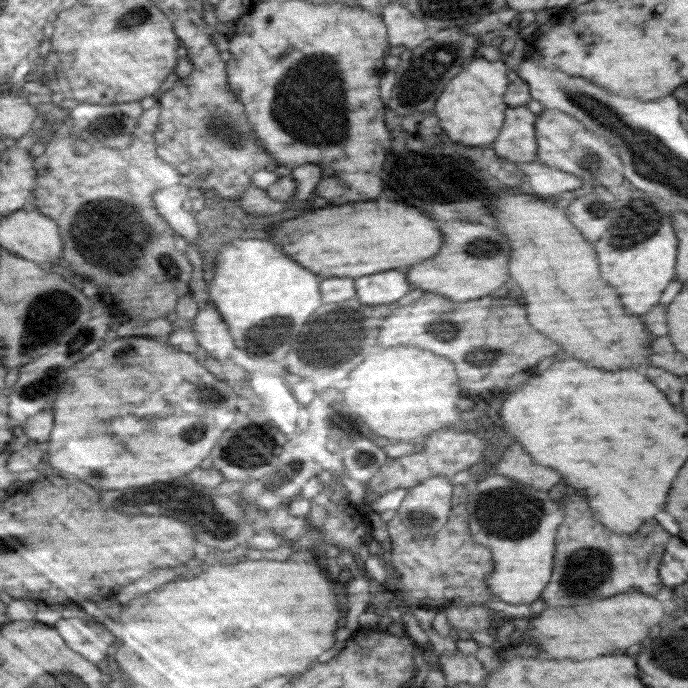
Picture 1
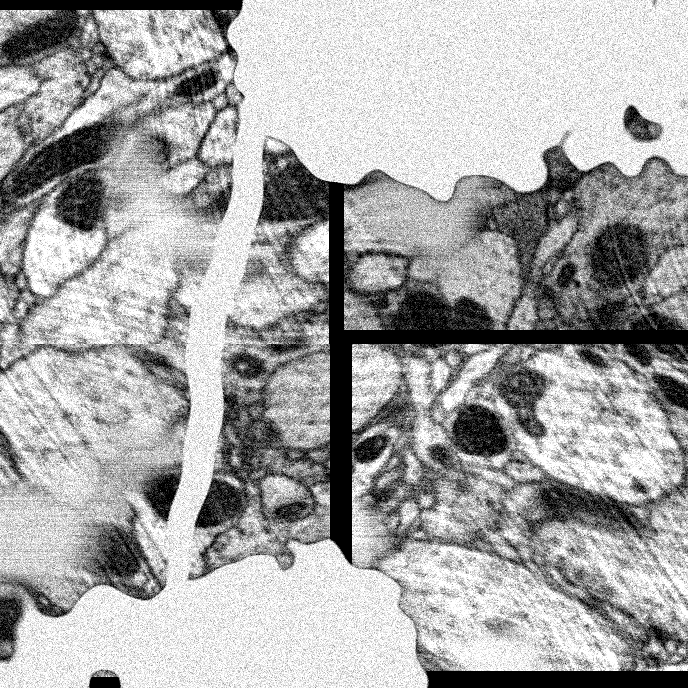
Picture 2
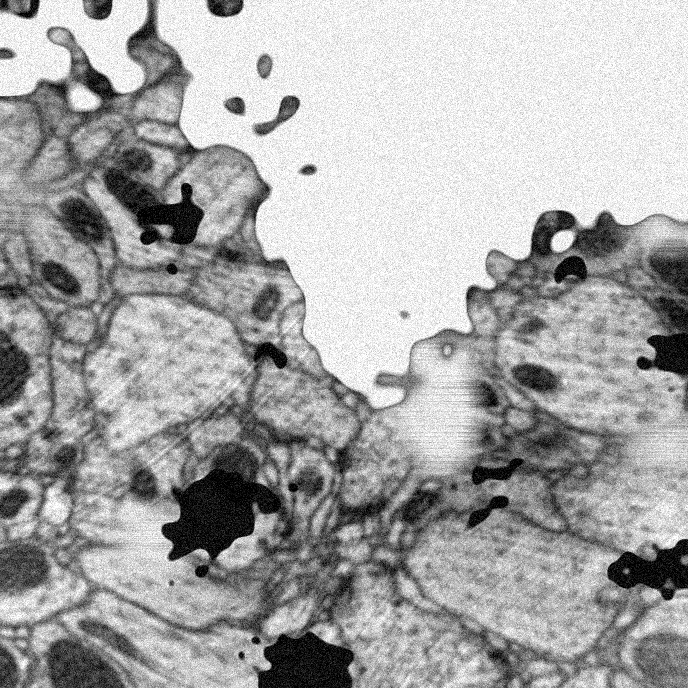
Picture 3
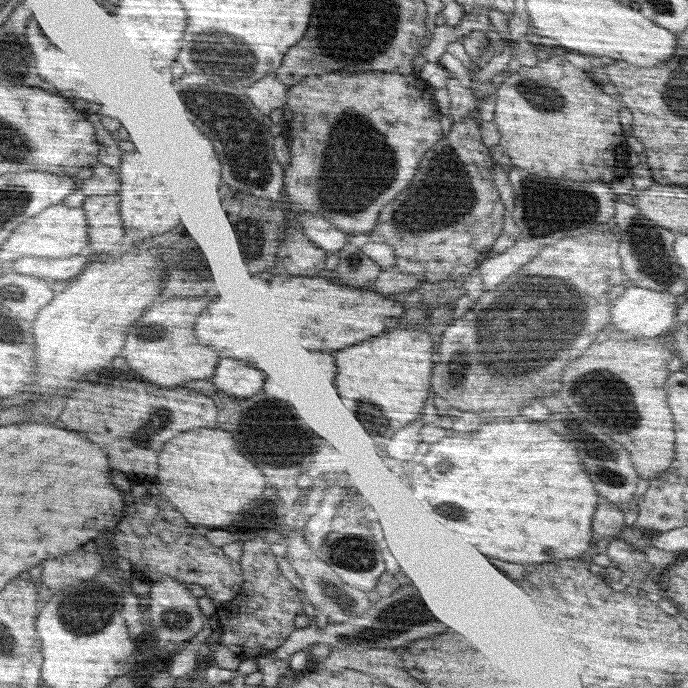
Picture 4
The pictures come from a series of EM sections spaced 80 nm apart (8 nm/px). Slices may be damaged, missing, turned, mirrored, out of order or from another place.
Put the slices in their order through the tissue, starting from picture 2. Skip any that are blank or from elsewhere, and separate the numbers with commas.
2, 1, 4, 3

